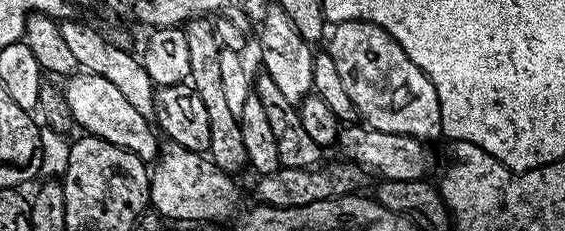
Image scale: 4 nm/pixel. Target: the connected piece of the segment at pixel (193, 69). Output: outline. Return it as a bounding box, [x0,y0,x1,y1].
[183,18,247,173]

